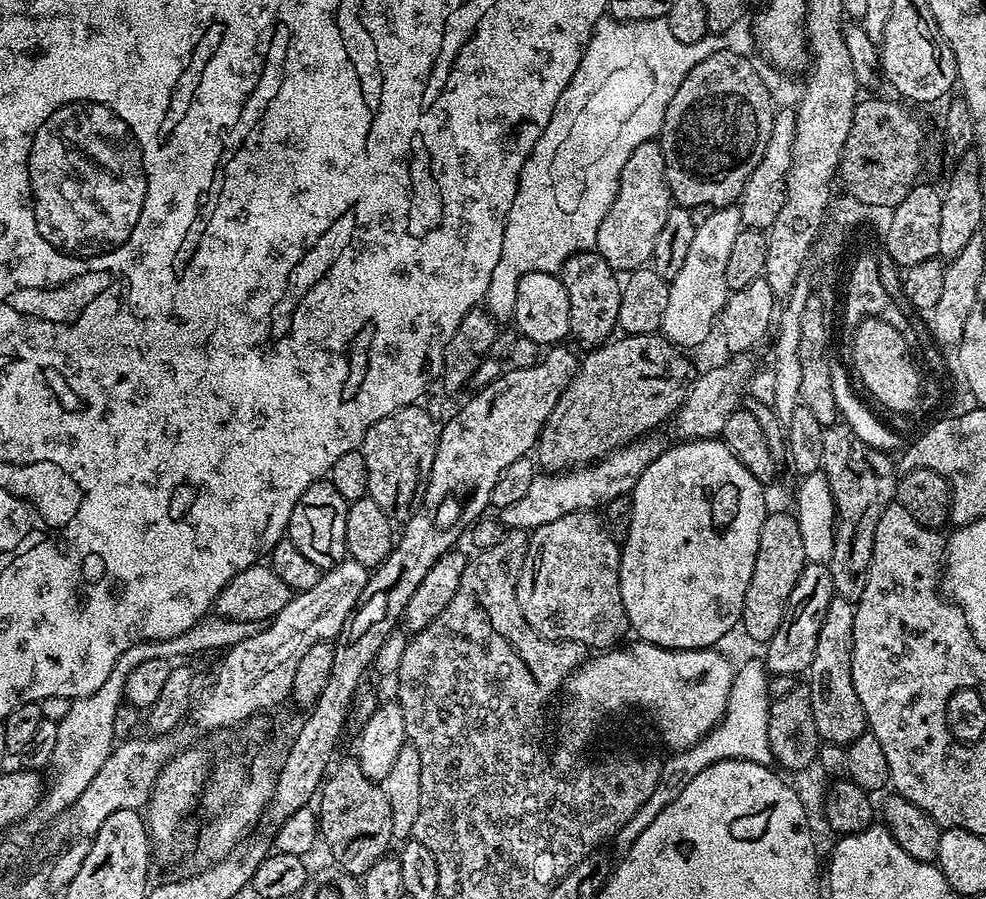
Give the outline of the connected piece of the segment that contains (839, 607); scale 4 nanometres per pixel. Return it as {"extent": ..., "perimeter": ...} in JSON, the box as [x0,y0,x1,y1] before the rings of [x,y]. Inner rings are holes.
{"extent":[806,595,866,744],"perimeter":[[[833,595],[830,602],[830,610],[826,610],[826,622],[822,622],[822,630],[818,630],[818,646],[814,646],[814,662],[806,673],[806,687],[812,694],[812,709],[814,710],[814,722],[818,726],[818,734],[821,741],[829,744],[852,744],[854,738],[858,738],[866,731],[866,721],[862,702],[858,702],[858,694],[854,690],[852,681],[852,643],[854,642],[854,618],[856,617],[856,605],[853,601]]]}

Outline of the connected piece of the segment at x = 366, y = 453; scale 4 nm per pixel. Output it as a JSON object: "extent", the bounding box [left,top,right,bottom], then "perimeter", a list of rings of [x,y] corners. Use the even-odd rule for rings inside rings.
{"extent":[358,406,438,522],"perimeter":[[[421,406],[400,408],[394,414],[386,414],[364,435],[364,443],[358,451],[366,458],[368,496],[394,522],[403,522],[415,514],[417,506],[426,494],[430,470],[434,466],[434,454],[438,439],[438,424]]]}

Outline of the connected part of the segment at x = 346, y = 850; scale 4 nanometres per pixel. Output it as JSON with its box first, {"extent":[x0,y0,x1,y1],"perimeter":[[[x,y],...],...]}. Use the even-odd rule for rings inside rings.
{"extent":[318,758,393,878],"perimeter":[[[349,758],[338,764],[327,773],[318,793],[320,836],[323,843],[324,840],[328,843],[328,848],[336,859],[333,860],[335,867],[363,878],[366,870],[370,870],[370,866],[374,866],[374,862],[378,862],[378,858],[389,851],[388,843],[393,843],[390,802],[386,802],[383,787],[362,774],[359,760]]]}

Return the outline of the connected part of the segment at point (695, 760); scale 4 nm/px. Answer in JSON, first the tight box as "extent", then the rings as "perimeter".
{"extent":[614,659,773,850],"perimeter":[[[763,659],[748,660],[735,669],[724,716],[692,747],[673,751],[672,757],[668,761],[666,759],[663,761],[660,781],[654,794],[650,794],[650,798],[646,798],[646,802],[638,806],[634,818],[630,818],[630,822],[622,825],[615,834],[614,843],[620,850],[627,850],[638,838],[638,834],[642,834],[642,830],[646,830],[646,826],[650,826],[650,822],[654,822],[654,818],[658,818],[658,814],[662,814],[662,810],[666,810],[666,806],[670,806],[670,802],[678,798],[680,791],[690,782],[694,782],[694,778],[702,774],[702,770],[706,770],[711,764],[717,764],[720,760],[749,760],[755,764],[767,765],[773,763],[768,737],[769,679],[770,673]]]}

